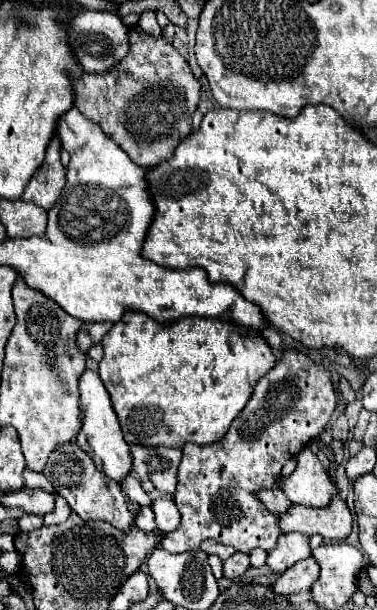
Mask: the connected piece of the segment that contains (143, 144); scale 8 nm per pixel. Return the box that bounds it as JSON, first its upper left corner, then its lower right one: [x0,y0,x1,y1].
[73,27,201,169]

